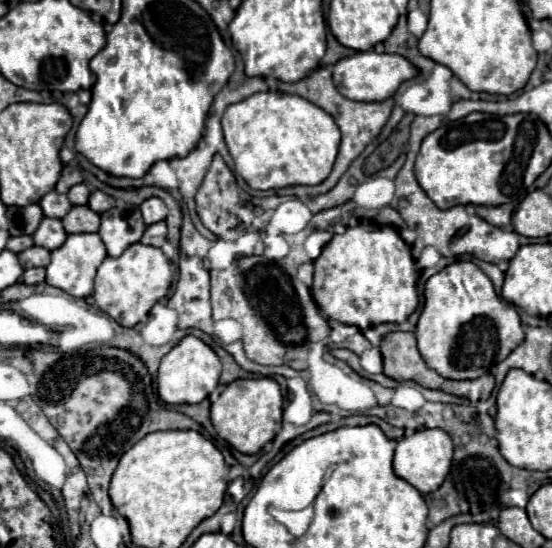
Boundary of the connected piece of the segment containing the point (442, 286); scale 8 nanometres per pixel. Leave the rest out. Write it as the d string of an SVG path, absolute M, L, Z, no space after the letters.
M454 262L430 276L424 298L426 304L416 326L418 350L424 362L442 378L480 378L524 338L518 312L512 304L498 298L490 278L474 262Z

